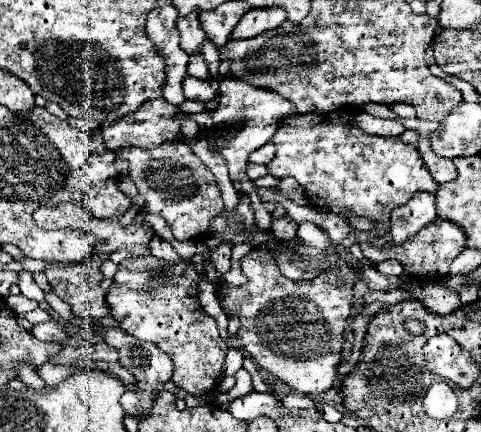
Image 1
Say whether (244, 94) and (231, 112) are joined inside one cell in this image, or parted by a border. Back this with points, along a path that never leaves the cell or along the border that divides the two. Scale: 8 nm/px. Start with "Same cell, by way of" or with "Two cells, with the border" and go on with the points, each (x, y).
Same cell, by way of (239, 102)

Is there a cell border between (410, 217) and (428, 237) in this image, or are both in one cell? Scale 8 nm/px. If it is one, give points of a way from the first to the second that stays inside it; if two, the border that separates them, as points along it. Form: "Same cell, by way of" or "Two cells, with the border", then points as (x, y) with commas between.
Two cells, with the border (391, 241), (396, 245), (403, 245), (405, 240), (411, 239), (411, 236), (418, 234), (421, 228), (427, 227), (427, 224), (433, 222), (437, 217)

